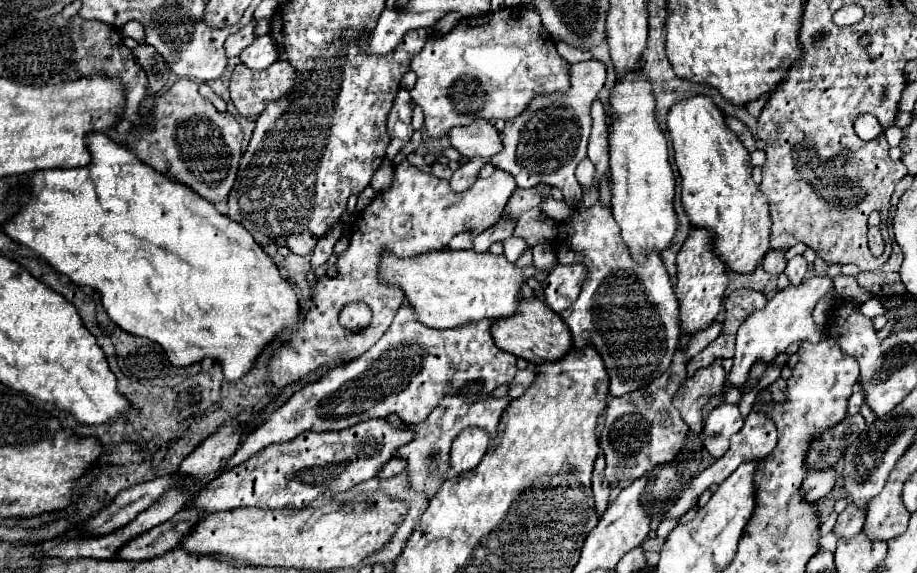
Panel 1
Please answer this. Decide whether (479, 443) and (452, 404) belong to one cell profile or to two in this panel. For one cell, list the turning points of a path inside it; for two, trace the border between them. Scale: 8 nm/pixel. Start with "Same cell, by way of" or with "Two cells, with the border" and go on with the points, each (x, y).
Two cells, with the border (450, 464), (451, 445), (459, 435), (463, 434), (463, 431), (466, 431), (466, 428), (478, 427), (480, 430), (486, 431), (489, 437), (492, 438)

